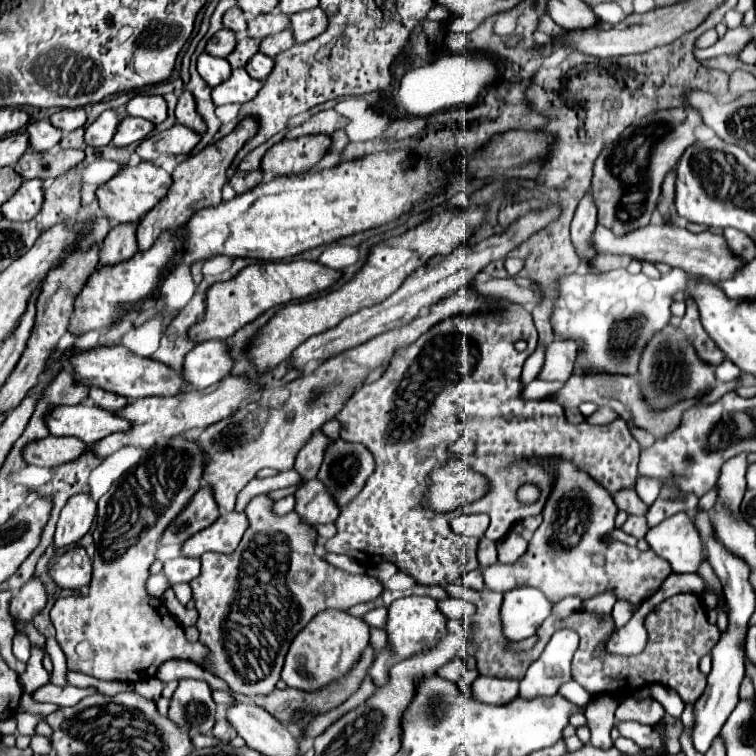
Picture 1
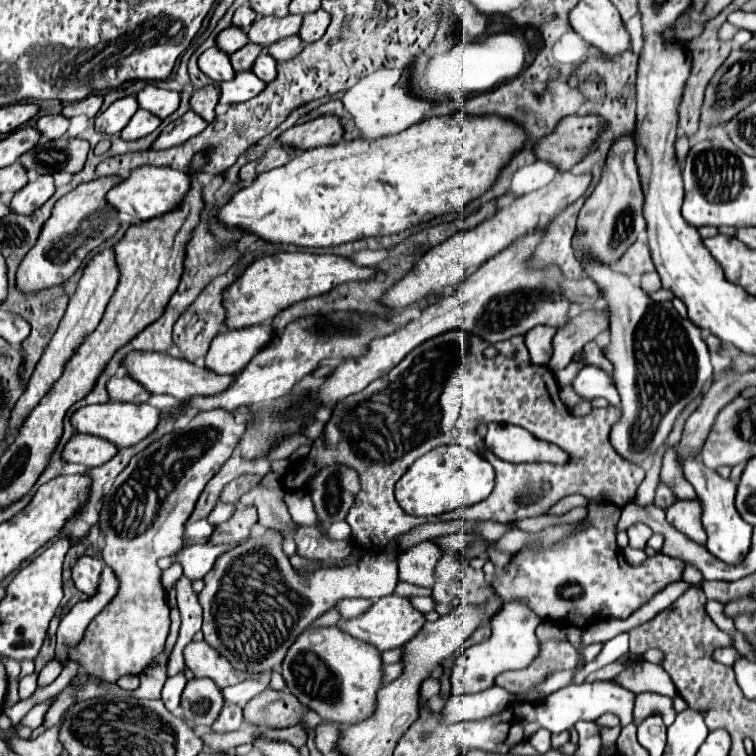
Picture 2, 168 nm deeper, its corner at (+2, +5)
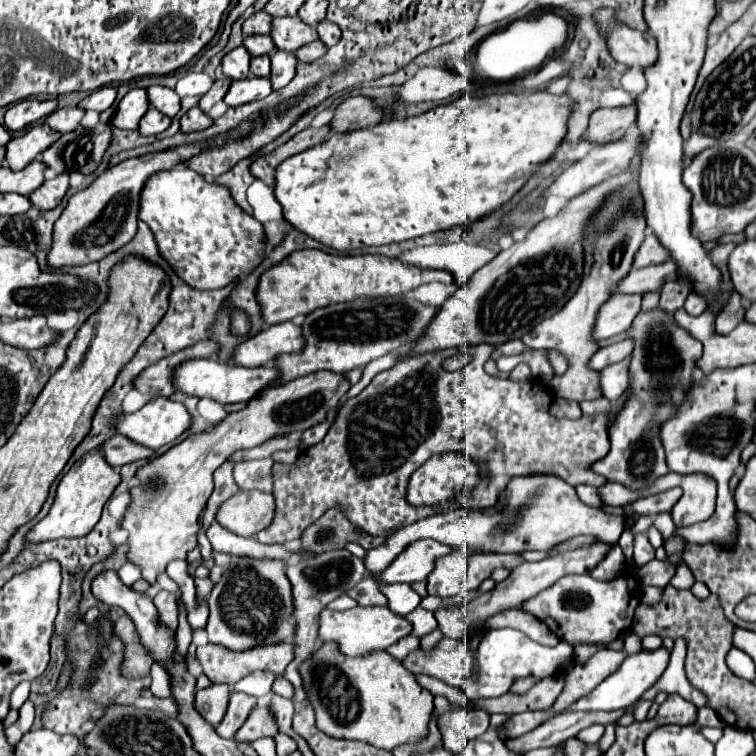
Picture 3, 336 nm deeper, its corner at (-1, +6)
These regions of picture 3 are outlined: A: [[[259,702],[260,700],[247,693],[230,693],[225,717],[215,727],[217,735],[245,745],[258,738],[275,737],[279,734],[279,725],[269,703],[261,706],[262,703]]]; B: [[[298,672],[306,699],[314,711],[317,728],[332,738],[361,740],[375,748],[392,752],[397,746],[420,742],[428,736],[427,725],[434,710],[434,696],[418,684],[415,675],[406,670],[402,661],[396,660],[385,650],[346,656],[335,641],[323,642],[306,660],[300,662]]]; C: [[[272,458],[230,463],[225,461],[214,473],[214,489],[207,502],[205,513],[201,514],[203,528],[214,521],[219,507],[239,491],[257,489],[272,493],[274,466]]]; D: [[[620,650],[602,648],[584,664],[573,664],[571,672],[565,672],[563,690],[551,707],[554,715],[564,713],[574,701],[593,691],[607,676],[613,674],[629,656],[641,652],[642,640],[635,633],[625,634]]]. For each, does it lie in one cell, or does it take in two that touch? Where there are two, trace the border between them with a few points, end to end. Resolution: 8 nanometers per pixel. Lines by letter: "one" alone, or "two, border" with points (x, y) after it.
A: two, border (259, 703), (250, 710), (244, 722), (234, 734), (234, 738)
B: one
C: two, border (234, 463), (231, 475), (240, 490)
D: one

